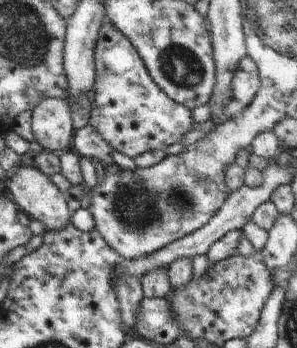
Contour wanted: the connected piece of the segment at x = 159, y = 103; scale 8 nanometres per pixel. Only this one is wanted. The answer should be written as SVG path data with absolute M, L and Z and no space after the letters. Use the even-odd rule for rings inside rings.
M110 20L104 22L98 48L96 48L96 100L90 112L90 126L110 142L112 150L136 158L144 152L166 150L168 146L182 142L194 124L192 108L176 102L162 90L162 86L150 74L146 60L134 46L134 42L122 34Z

